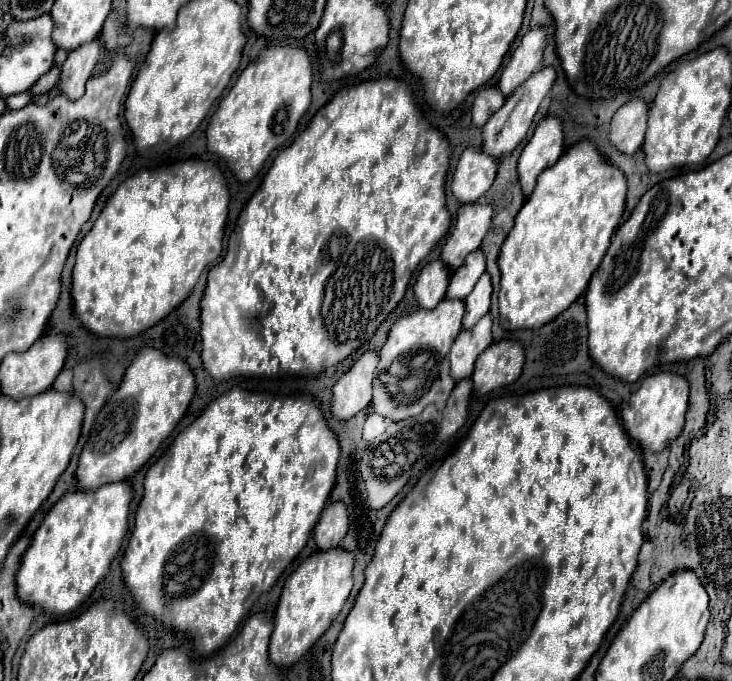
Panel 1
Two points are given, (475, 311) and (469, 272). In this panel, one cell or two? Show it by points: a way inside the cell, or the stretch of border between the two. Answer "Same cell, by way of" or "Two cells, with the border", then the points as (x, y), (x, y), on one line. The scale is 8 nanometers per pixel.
Two cells, with the border (464, 300), (471, 294), (471, 291), (473, 291), (473, 289), (475, 288), (476, 282), (481, 278), (481, 275), (483, 275), (483, 273), (486, 270)

